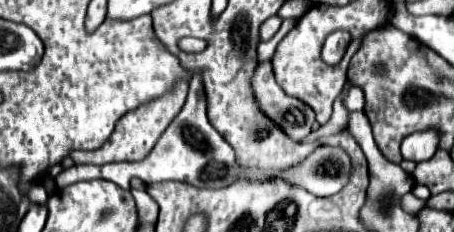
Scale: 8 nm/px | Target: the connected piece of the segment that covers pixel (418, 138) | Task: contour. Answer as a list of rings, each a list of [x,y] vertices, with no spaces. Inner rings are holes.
[[[418,131],[402,141],[402,157],[410,161],[428,161],[438,151],[438,133],[436,131]]]

